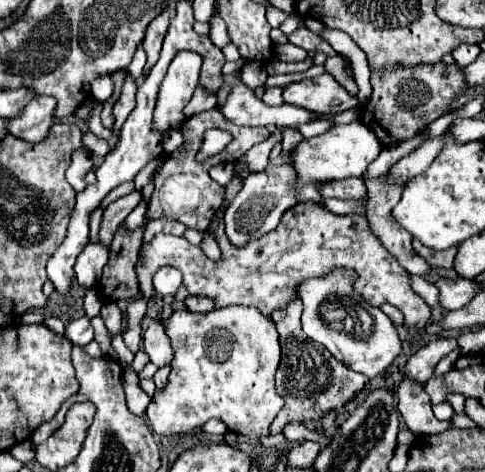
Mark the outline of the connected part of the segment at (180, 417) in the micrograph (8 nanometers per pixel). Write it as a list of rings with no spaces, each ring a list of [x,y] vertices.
[[[226,306],[206,314],[176,310],[168,320],[162,320],[162,326],[166,328],[166,336],[170,336],[174,358],[170,362],[172,372],[166,386],[156,390],[148,404],[146,416],[150,420],[150,428],[160,436],[172,436],[202,428],[202,424],[210,418],[220,418],[228,430],[252,436],[252,440],[266,436],[272,420],[284,406],[284,400],[276,394],[274,386],[274,374],[280,364],[280,344],[274,322],[264,318],[254,306]]]

